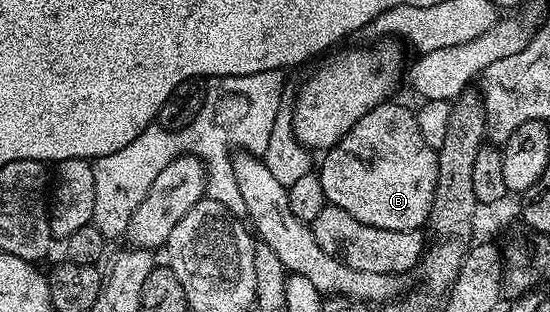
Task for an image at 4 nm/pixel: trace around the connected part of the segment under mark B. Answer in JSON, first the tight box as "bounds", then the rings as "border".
{"bounds":[317,99,439,231],"border":[[[388,99],[382,105],[373,107],[373,111],[361,115],[350,131],[322,157],[323,162],[320,165],[318,162],[317,172],[327,204],[349,211],[349,215],[361,223],[389,231],[422,230],[428,224],[437,187],[439,155],[436,146],[425,143],[421,127],[417,127],[415,113],[398,105],[395,99]]]}

